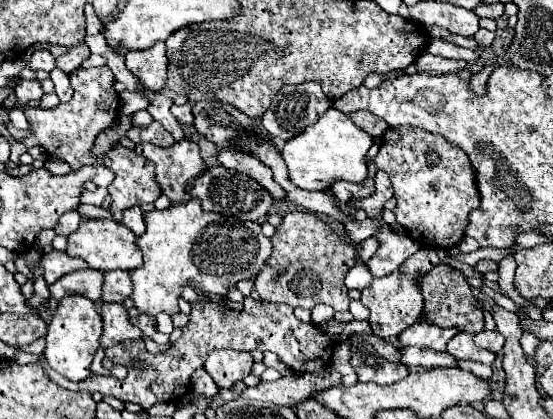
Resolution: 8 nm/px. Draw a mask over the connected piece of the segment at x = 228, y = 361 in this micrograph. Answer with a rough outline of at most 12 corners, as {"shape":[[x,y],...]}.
{"shape":[[213,350],[205,370],[221,390],[251,374],[251,354]]}

